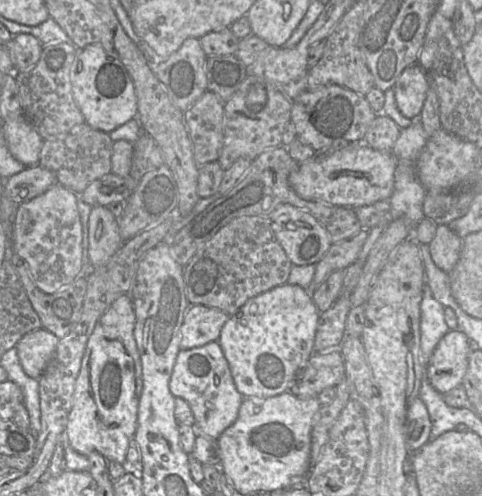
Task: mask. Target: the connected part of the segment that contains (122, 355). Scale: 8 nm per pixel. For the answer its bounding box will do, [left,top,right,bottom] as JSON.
[66,294,143,464]

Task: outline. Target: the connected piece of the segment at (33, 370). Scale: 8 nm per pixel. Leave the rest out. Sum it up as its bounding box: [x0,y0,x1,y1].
[15,327,59,379]

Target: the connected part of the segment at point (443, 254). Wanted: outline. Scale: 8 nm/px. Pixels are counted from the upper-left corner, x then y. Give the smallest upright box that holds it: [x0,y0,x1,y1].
[428,224,462,273]

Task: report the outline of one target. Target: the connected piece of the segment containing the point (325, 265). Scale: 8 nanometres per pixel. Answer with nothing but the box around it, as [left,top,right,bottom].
[310,229,370,290]

